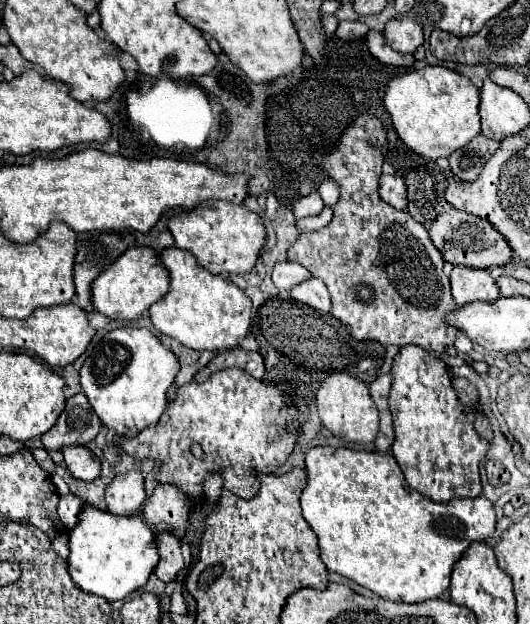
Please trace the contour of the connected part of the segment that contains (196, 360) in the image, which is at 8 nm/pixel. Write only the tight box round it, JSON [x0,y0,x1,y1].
[170,341,216,387]

